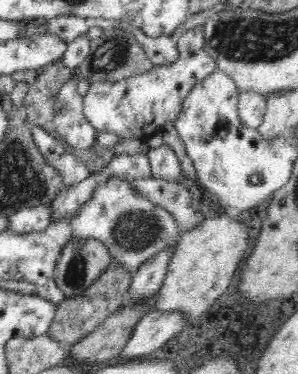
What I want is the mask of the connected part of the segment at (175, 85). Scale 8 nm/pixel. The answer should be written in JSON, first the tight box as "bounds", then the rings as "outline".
{"bounds":[82,23,218,140],"outline":[[[203,23],[187,29],[176,42],[177,57],[169,63],[159,65],[151,61],[147,69],[139,70],[133,77],[116,82],[103,79],[90,82],[88,92],[82,96],[82,112],[93,129],[115,133],[121,139],[146,140],[177,119],[191,89],[218,67],[205,48],[206,25]]]}

